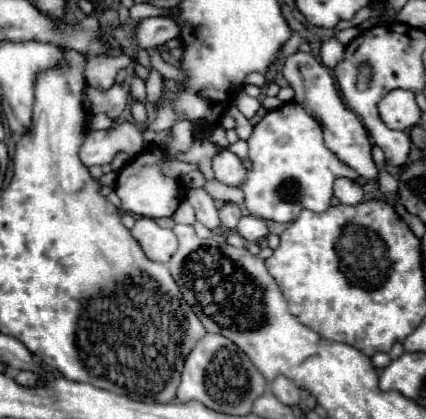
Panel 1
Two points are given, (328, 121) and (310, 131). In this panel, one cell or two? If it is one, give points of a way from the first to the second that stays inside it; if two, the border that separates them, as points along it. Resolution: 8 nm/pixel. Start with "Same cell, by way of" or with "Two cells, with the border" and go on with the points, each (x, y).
Two cells, with the border (294, 100), (319, 124), (323, 132), (325, 145), (345, 165), (356, 171), (358, 176)

